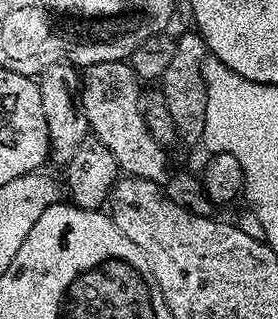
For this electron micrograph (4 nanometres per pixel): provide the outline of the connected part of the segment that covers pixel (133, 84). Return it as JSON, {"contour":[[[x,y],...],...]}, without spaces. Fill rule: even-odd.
{"contour":[[[110,61],[109,63],[97,63],[96,65],[86,66],[85,72],[81,77],[81,112],[87,119],[87,128],[100,141],[113,151],[113,159],[117,159],[120,170],[124,174],[132,177],[140,177],[146,181],[155,181],[162,185],[164,193],[173,203],[185,207],[185,211],[193,211],[193,215],[202,217],[215,217],[217,206],[211,202],[209,195],[203,190],[203,182],[198,176],[191,173],[171,173],[167,166],[168,150],[160,146],[149,127],[146,126],[144,117],[144,102],[141,100],[140,82],[137,80],[134,71],[127,61]]]}

